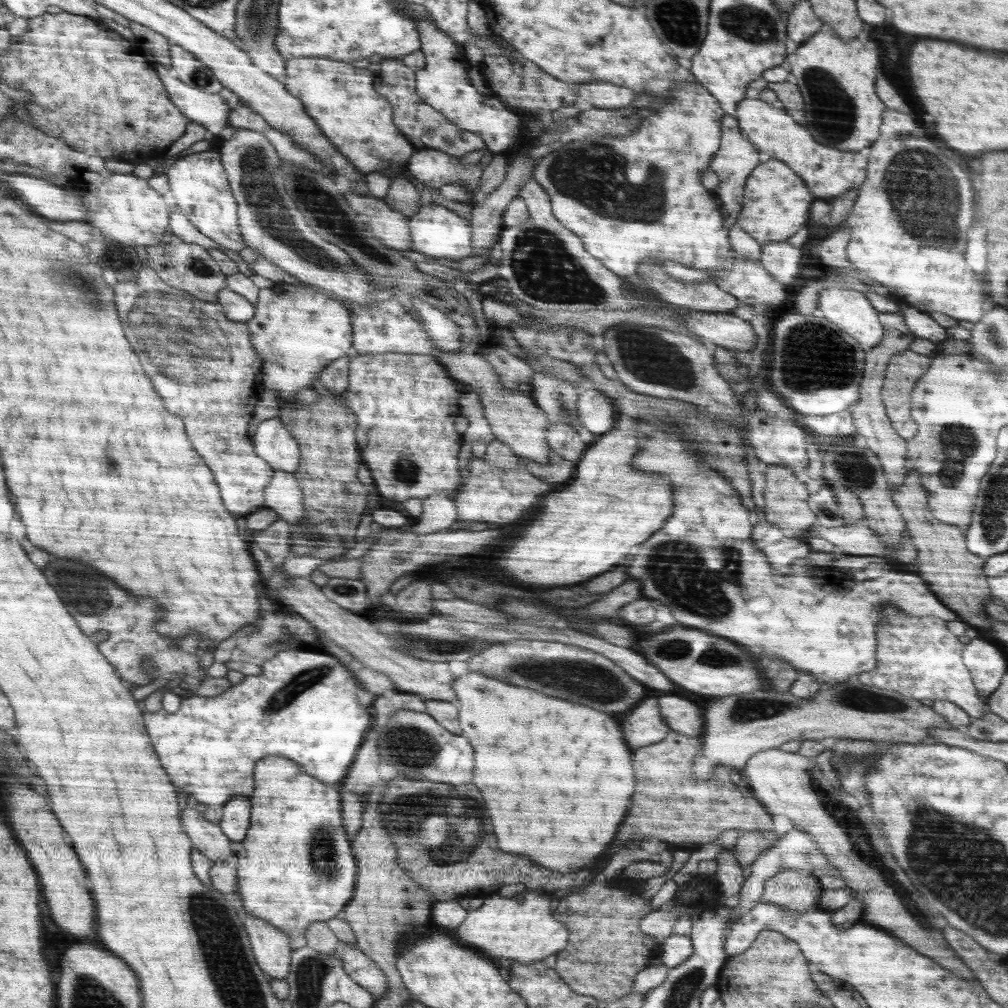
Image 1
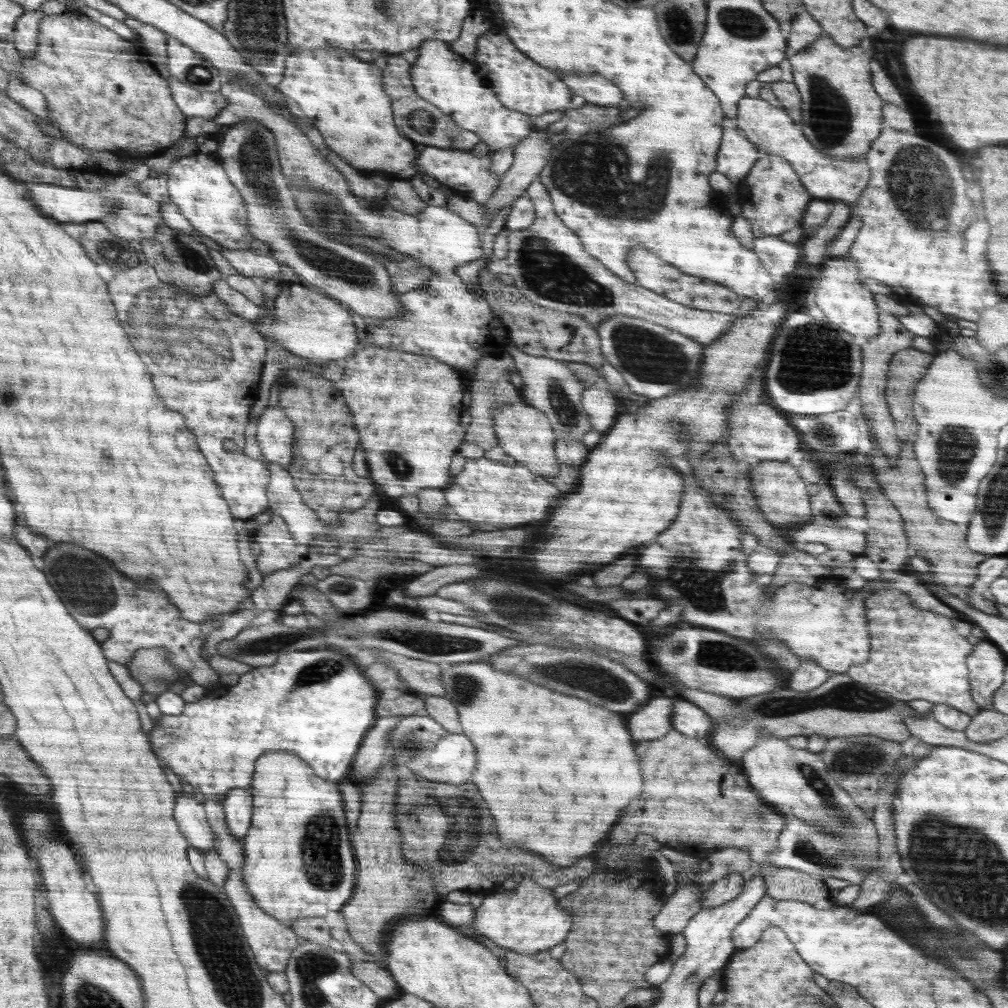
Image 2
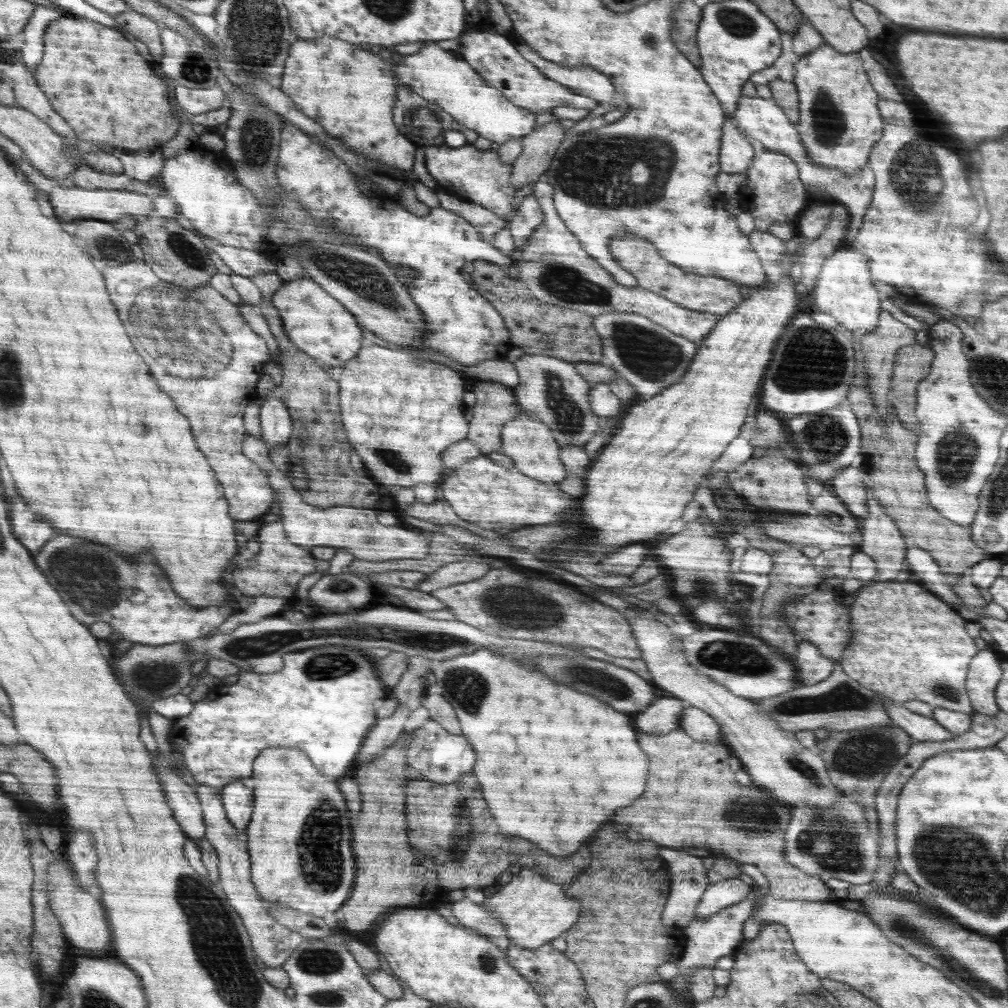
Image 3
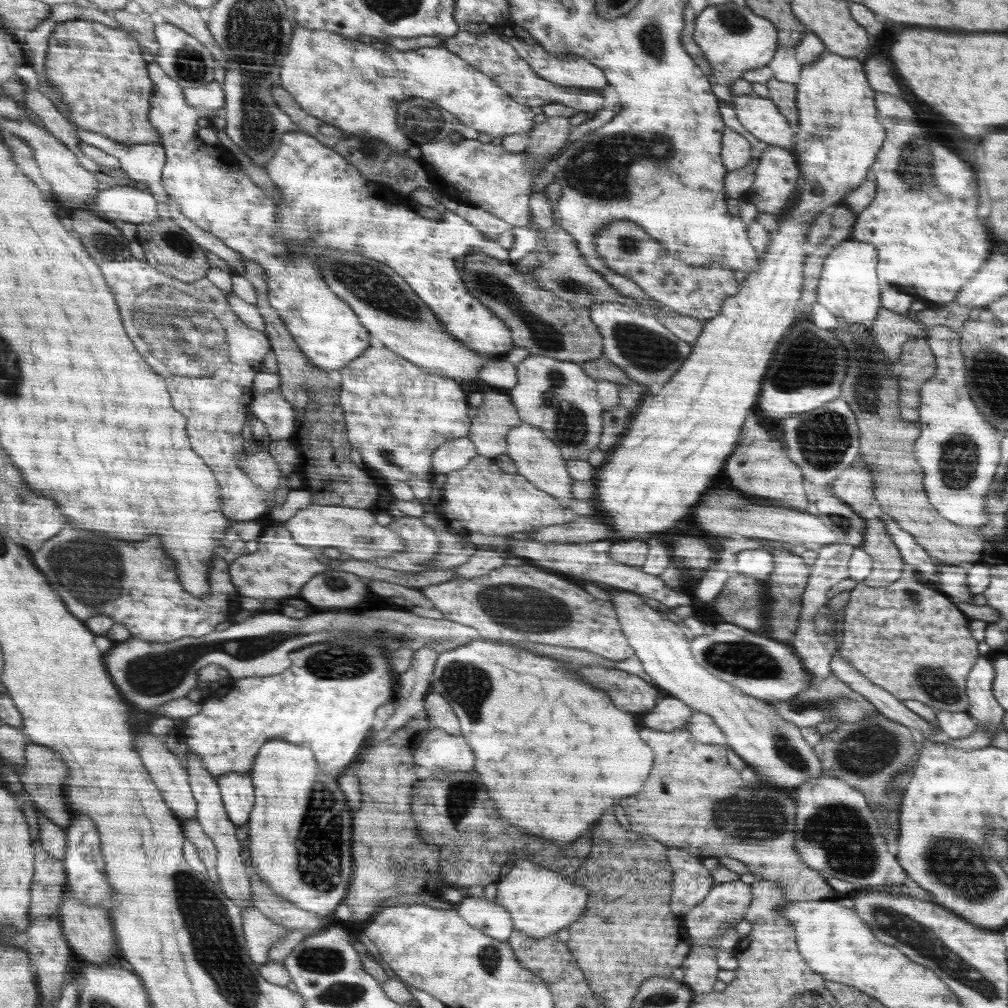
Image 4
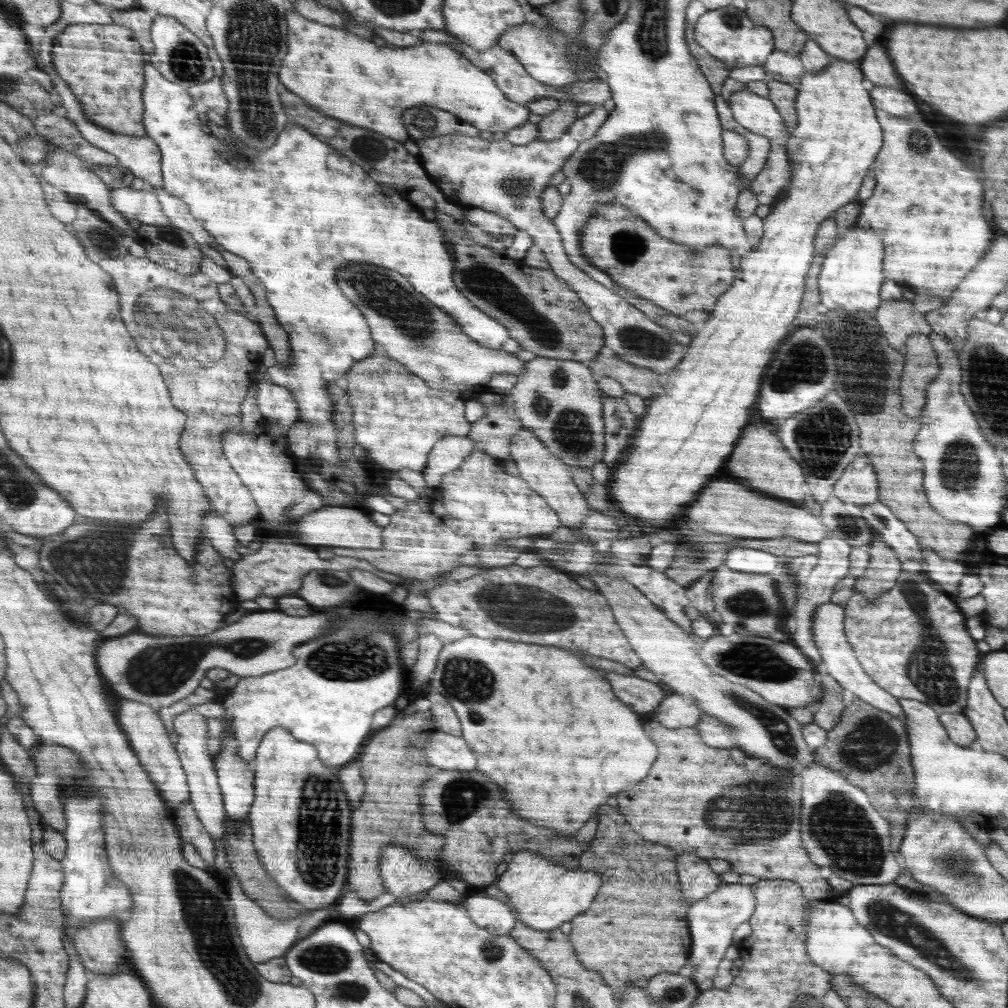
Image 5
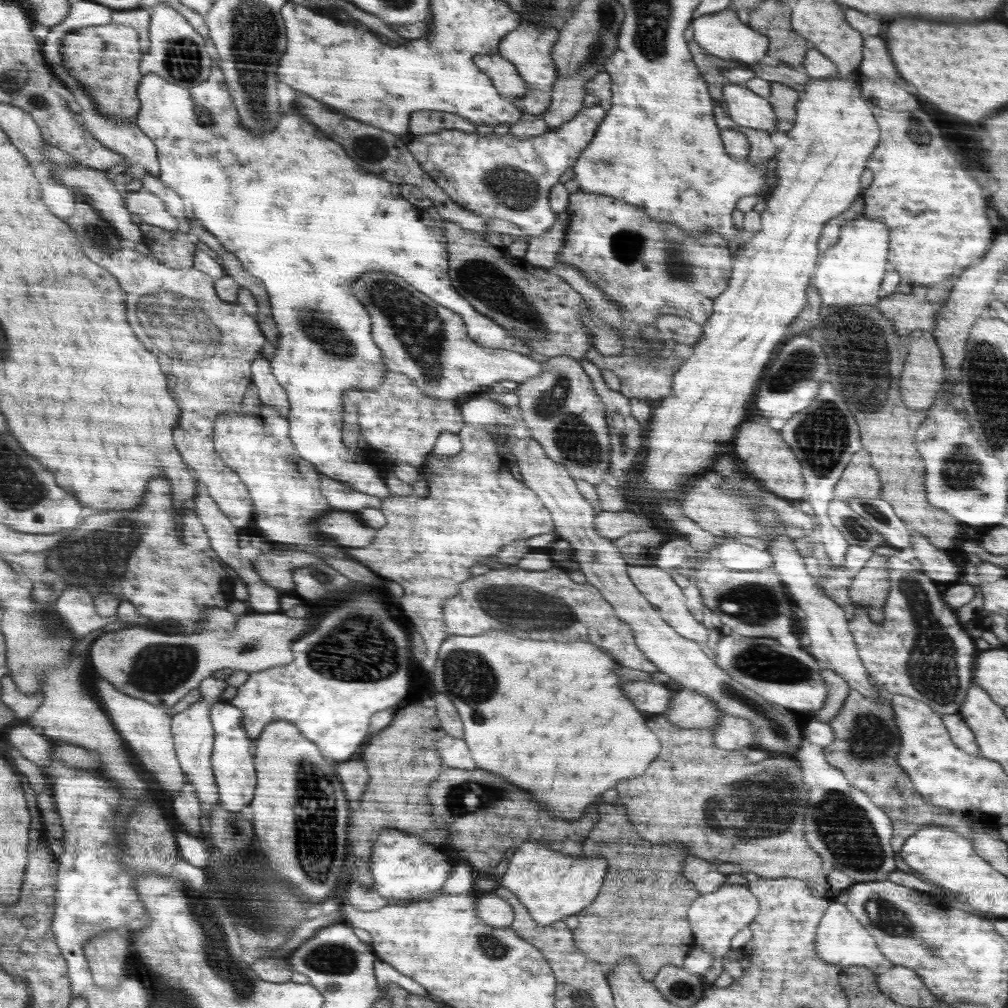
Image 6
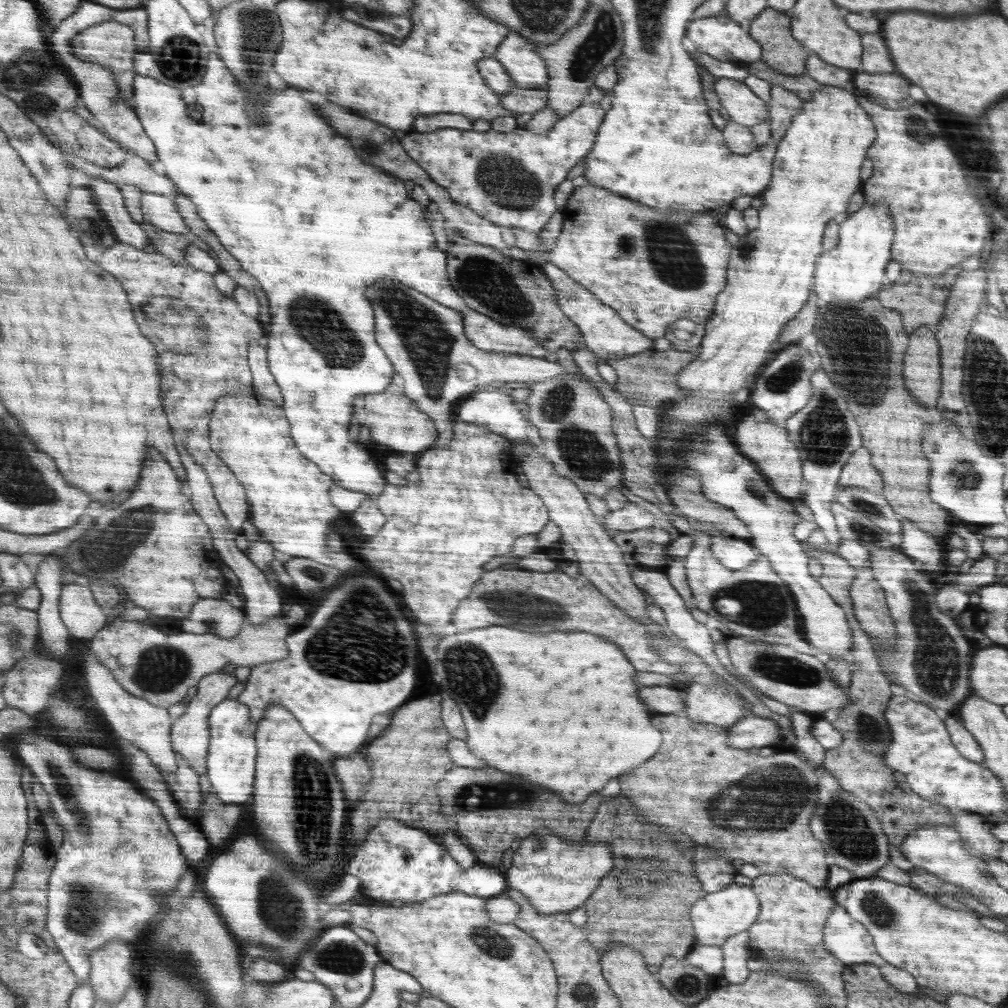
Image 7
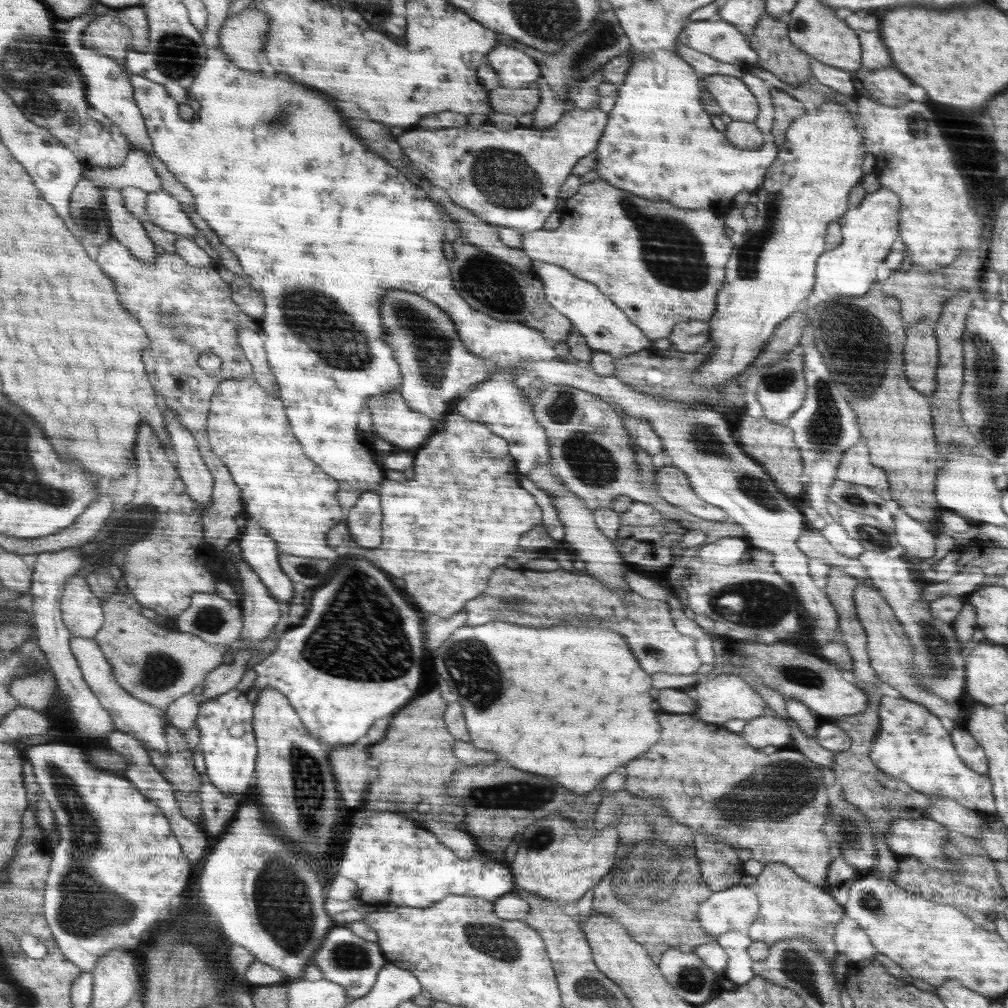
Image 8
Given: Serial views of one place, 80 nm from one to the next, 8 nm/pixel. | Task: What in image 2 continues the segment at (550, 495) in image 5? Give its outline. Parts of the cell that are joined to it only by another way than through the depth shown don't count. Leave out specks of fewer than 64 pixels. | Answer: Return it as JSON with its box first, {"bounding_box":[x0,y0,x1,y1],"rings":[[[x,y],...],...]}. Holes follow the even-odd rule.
{"bounding_box":[494,397,560,476],"rings":[[[520,397],[514,404],[508,403],[497,408],[494,412],[494,422],[499,445],[506,454],[512,456],[518,463],[525,464],[528,470],[538,476],[559,474],[560,462],[555,455],[556,434],[550,420],[542,410],[536,410]]]}

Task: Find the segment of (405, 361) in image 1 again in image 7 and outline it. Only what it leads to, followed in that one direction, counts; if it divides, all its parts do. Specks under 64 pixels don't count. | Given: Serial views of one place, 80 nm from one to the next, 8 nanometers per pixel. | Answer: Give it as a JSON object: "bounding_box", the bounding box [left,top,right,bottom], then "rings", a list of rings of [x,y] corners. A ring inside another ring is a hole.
{"bounding_box":[364,382,438,460],"rings":[[[394,382],[392,386],[388,386],[388,390],[384,390],[384,394],[368,394],[364,410],[366,410],[364,424],[370,430],[372,440],[404,454],[404,457],[410,454],[411,460],[417,460],[416,456],[420,452],[432,448],[438,436],[434,422],[426,414],[422,414],[420,409],[412,404],[412,400],[404,396],[402,388],[398,388]]]}

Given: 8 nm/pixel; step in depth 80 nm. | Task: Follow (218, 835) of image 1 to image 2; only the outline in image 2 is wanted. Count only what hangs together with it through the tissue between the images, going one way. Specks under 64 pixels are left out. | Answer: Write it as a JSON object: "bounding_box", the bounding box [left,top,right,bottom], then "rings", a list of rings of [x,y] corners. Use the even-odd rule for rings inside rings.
{"bounding_box":[176,792,215,852],"rings":[[[184,792],[176,798],[176,822],[180,822],[180,830],[184,830],[182,833],[194,848],[202,852],[215,850],[215,834],[208,825],[203,805]]]}

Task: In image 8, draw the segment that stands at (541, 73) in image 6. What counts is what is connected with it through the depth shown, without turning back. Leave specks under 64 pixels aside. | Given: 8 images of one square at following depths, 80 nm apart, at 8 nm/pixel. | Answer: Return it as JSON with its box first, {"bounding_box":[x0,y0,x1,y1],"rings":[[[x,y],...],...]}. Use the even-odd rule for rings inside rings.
{"bounding_box":[484,44,542,89],"rings":[[[498,44],[484,63],[496,70],[502,87],[522,89],[542,80],[538,63],[516,47]]]}

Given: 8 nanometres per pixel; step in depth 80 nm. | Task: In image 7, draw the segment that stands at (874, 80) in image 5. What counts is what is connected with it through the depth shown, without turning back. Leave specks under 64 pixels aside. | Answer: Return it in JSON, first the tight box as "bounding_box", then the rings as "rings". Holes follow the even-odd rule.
{"bounding_box":[859,34,894,74],"rings":[[[864,34],[861,36],[863,53],[859,70],[866,74],[884,74],[894,72],[894,64],[890,60],[888,48],[880,34]]]}

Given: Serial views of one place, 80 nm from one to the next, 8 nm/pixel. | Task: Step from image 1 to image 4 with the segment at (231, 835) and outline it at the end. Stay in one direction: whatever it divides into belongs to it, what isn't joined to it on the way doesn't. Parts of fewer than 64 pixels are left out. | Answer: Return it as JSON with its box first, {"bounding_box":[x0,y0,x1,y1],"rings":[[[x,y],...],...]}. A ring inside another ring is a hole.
{"bounding_box":[217,774,255,828],"rings":[[[224,774],[222,780],[217,780],[228,819],[238,828],[248,820],[255,806],[252,782],[248,774]]]}

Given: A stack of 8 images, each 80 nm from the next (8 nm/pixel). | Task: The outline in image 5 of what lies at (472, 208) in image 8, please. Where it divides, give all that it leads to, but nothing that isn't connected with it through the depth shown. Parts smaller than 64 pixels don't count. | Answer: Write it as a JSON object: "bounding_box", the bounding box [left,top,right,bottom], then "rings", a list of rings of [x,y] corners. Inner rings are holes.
{"bounding_box":[411,105,684,380],"rings":[[[598,105],[592,112],[577,118],[562,136],[551,141],[534,139],[520,146],[506,139],[489,140],[479,136],[472,138],[448,134],[414,141],[411,147],[429,179],[438,186],[448,202],[460,208],[478,208],[497,214],[511,222],[516,230],[522,230],[533,238],[533,242],[545,252],[551,272],[571,286],[589,308],[592,318],[602,327],[605,346],[614,351],[614,357],[655,372],[659,380],[665,379],[682,360],[684,345],[673,338],[670,330],[656,324],[634,305],[572,264],[564,252],[559,231],[543,211],[542,195],[552,175],[563,169],[584,141],[595,137],[609,116],[610,112]]]}

